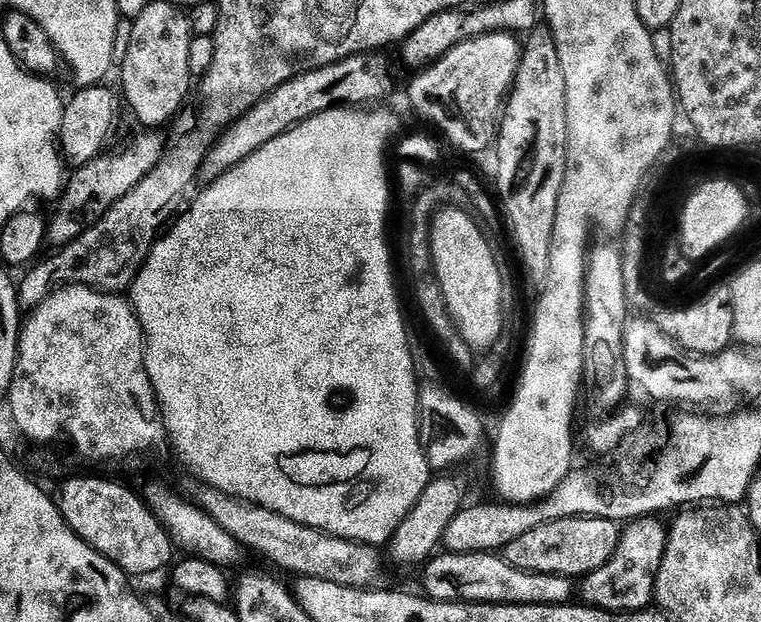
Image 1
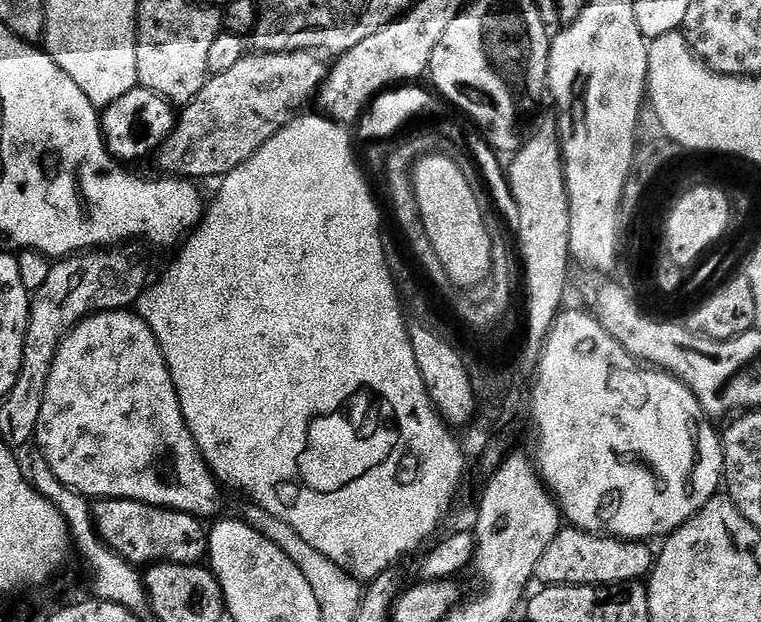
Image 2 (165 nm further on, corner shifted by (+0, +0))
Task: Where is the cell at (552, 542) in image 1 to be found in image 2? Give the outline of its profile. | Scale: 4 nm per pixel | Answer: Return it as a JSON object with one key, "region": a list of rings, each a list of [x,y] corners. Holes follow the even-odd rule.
{"region":[[[561,527],[557,536],[542,550],[542,556],[537,559],[534,574],[544,586],[554,584],[594,584],[597,586],[628,586],[631,580],[643,581],[652,570],[654,559],[653,549],[648,549],[647,543],[638,540],[620,540],[617,536],[606,536],[594,532],[583,532],[580,528]]]}

